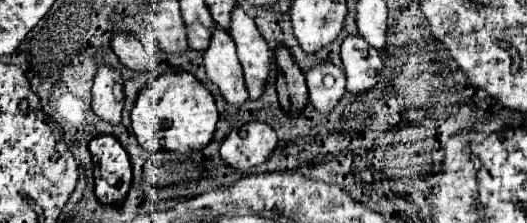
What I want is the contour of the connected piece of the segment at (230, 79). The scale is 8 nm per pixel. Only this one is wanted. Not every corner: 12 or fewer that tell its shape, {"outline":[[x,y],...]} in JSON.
{"outline":[[214,26],[204,52],[208,80],[238,108],[248,100],[230,34]]}

